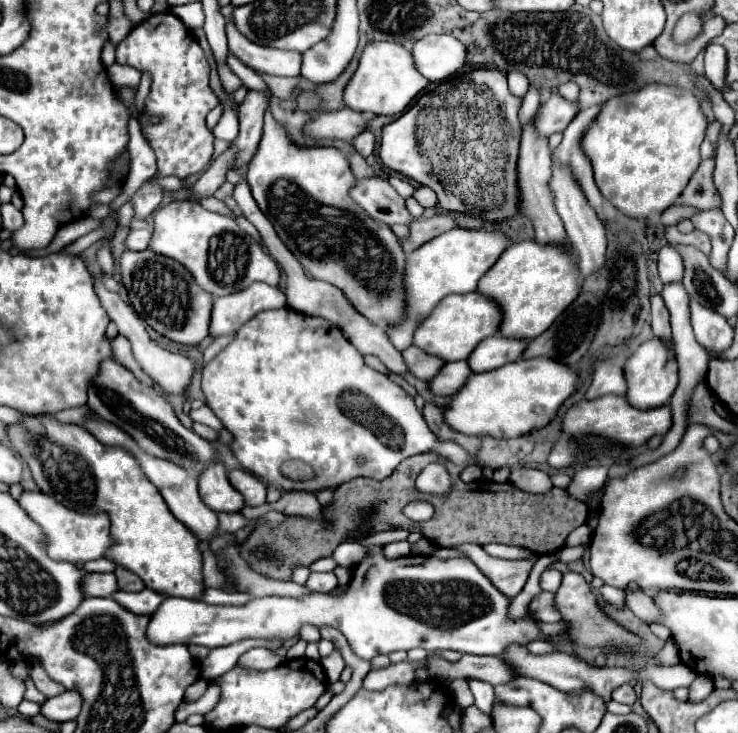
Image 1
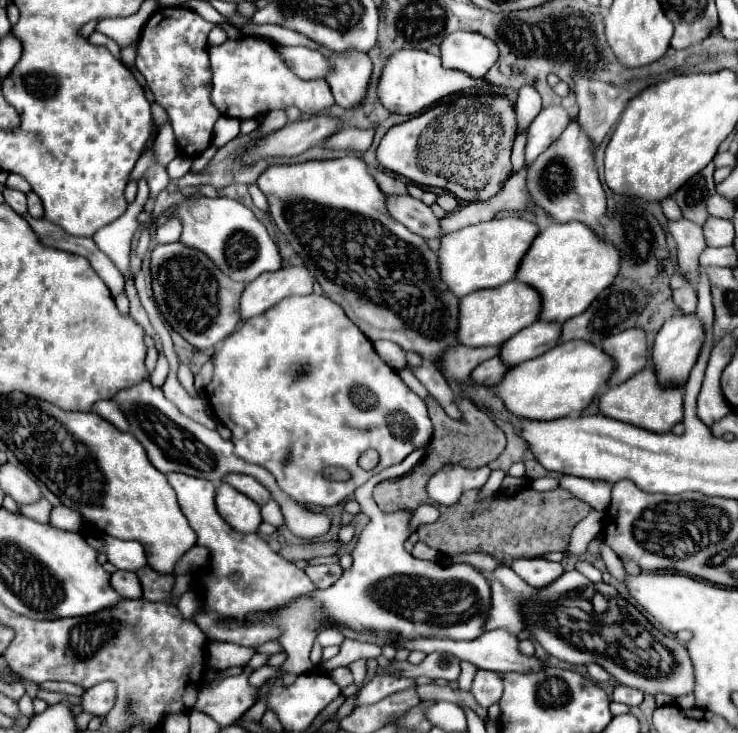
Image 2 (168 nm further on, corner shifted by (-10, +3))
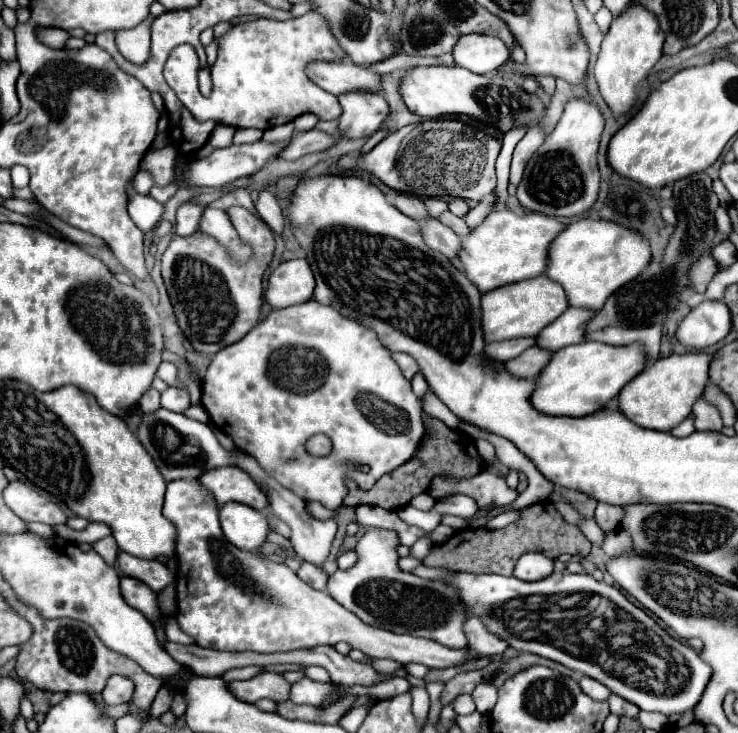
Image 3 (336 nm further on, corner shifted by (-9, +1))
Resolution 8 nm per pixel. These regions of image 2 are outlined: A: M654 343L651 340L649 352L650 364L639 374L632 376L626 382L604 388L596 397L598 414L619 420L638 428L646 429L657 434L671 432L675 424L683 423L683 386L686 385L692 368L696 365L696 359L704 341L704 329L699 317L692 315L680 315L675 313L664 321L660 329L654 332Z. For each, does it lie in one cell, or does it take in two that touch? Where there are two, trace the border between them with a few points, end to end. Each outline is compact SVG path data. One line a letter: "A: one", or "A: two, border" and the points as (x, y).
A: two, border (650, 363), (657, 383), (661, 387), (682, 387)

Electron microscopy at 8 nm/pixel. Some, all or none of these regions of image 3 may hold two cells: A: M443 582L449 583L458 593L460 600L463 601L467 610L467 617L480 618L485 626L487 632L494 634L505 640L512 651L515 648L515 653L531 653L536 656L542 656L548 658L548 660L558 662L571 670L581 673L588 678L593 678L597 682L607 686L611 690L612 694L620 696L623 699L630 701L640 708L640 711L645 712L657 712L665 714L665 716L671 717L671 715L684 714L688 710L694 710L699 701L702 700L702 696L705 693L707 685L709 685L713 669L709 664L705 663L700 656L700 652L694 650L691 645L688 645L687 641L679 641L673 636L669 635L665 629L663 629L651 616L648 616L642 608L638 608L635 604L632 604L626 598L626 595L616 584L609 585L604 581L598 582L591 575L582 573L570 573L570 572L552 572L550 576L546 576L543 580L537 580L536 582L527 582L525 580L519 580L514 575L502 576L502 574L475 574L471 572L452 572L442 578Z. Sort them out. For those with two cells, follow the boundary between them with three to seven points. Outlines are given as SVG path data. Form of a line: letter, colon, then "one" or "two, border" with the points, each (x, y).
A: one

